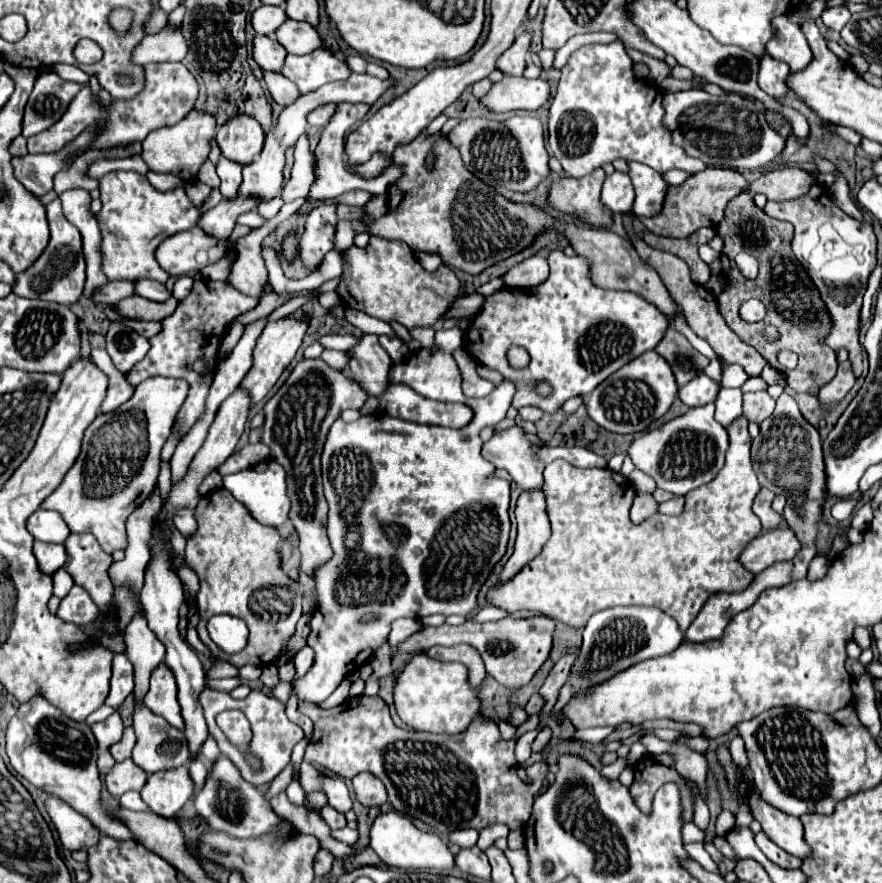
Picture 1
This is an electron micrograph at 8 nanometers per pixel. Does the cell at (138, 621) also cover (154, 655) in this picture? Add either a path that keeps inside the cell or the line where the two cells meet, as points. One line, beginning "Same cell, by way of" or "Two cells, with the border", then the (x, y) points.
Same cell, by way of (140, 640)

